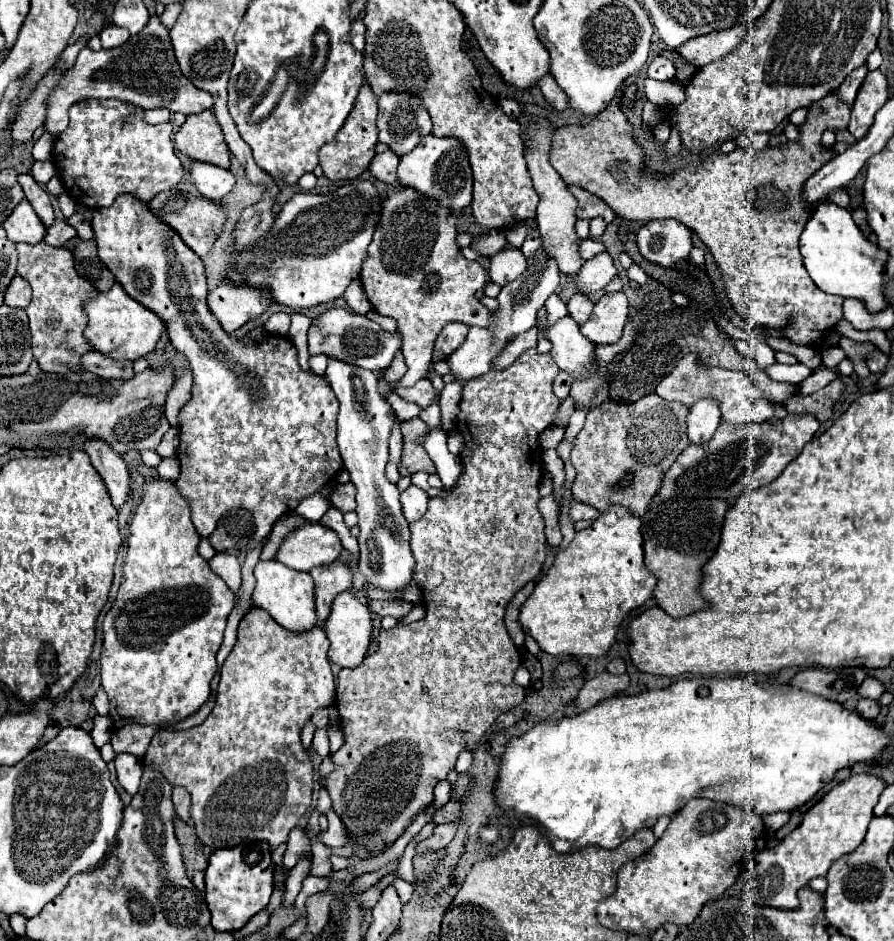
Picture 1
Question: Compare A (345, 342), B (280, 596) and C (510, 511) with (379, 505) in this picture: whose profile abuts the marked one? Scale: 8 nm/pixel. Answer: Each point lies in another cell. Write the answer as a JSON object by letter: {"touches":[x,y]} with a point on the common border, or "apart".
{"A":{"touches":[352,364]},"B":"apart","C":{"touches":[412,552]}}

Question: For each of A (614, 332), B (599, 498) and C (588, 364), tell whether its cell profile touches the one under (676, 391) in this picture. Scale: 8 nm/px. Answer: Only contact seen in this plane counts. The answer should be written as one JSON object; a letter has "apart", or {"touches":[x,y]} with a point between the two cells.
{"A":"apart","B":{"touches":[671,400]},"C":"apart"}

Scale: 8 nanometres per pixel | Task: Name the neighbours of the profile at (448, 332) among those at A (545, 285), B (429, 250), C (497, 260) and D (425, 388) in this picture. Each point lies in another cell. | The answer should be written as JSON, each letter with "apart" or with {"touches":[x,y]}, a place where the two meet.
{"A":{"touches":[460,345]},"B":{"touches":[441,330]},"C":"apart","D":"apart"}

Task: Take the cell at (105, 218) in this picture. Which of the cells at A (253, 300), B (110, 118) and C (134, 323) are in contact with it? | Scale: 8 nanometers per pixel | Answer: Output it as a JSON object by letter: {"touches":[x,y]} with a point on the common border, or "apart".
{"A":{"touches":[214,314]},"B":{"touches":[121,194]},"C":{"touches":[142,304]}}

